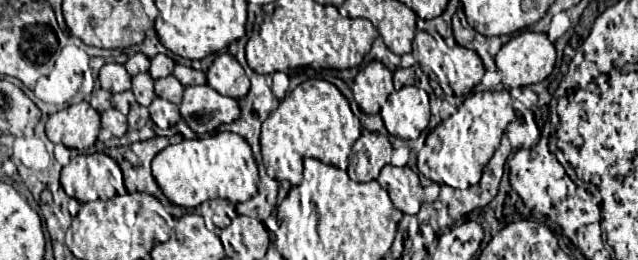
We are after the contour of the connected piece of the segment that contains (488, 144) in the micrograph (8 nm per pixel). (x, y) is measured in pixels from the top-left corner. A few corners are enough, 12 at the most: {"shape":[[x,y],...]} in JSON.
{"shape":[[507,90],[475,92],[417,154],[423,176],[479,182],[517,119]]}

